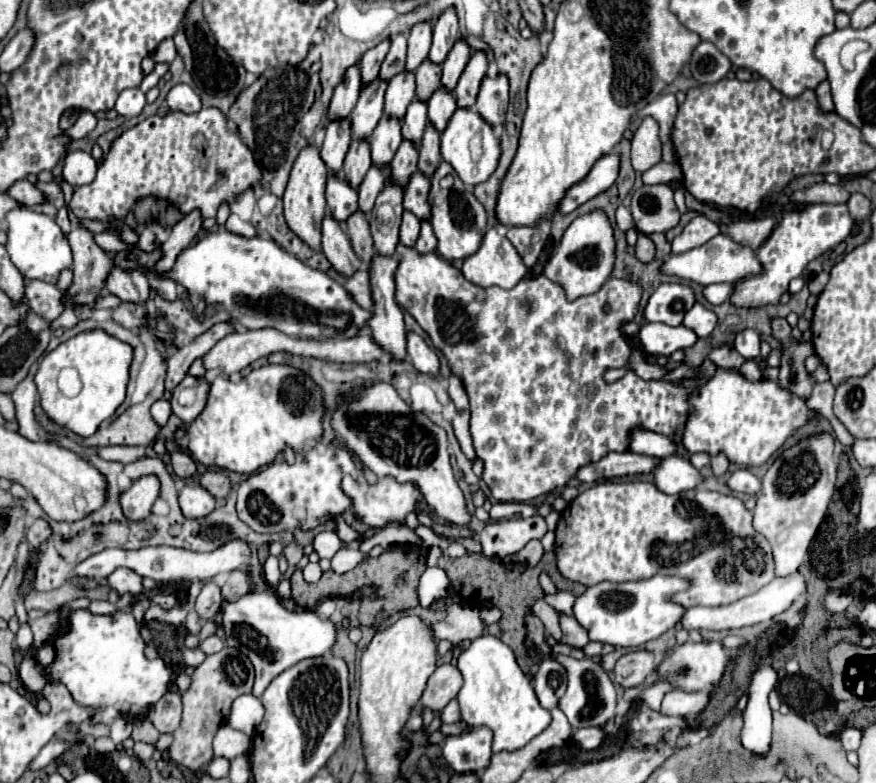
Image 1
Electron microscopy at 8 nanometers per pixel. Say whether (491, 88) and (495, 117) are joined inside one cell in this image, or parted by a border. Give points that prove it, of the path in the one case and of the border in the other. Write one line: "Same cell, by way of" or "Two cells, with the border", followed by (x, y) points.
Same cell, by way of (489, 102)

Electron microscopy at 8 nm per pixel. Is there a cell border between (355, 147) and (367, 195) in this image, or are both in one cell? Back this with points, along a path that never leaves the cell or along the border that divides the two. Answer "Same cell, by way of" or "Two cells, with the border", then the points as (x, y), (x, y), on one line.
Two cells, with the border (358, 191), (360, 184), (364, 181), (365, 175), (368, 173), (368, 170), (370, 170), (372, 166)

